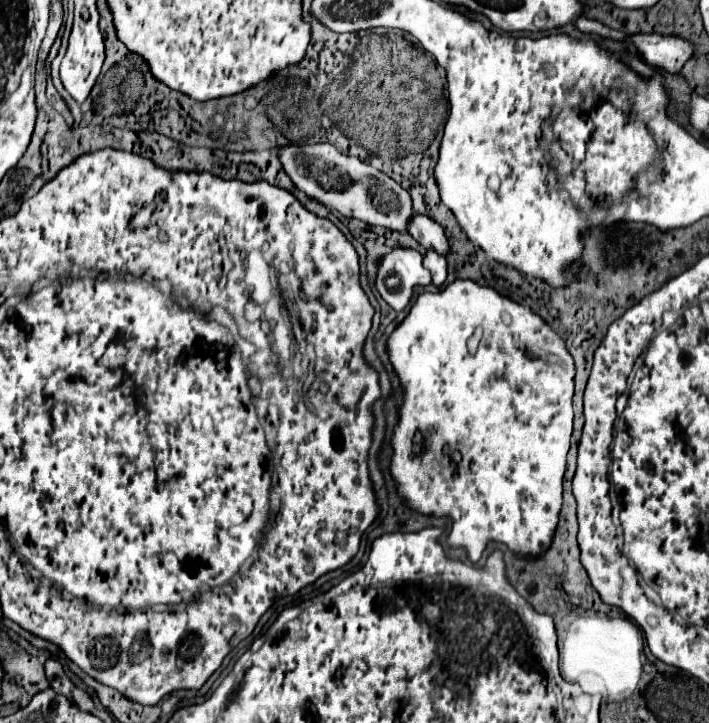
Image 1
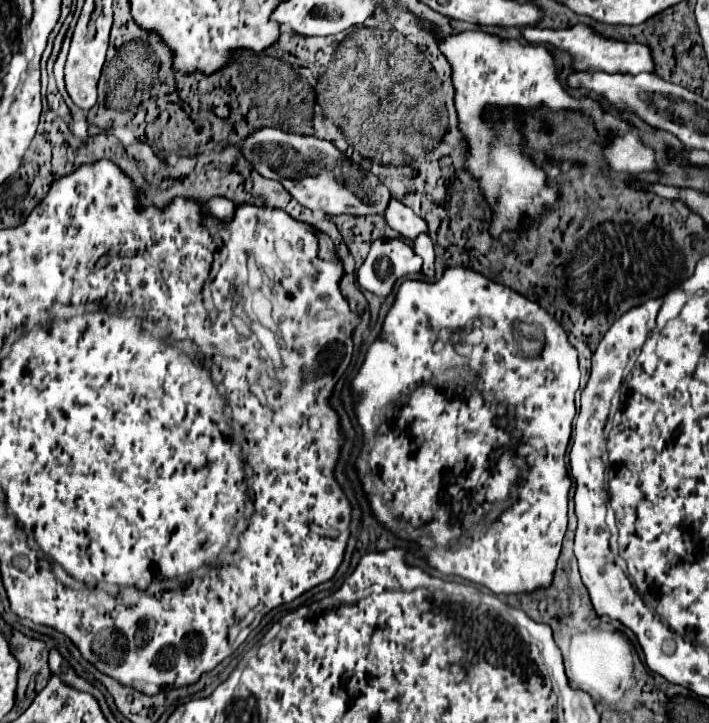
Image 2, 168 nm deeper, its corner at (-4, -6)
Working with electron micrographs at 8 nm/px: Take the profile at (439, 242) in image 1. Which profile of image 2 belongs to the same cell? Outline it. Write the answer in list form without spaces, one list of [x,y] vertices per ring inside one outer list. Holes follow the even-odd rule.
[[[390,198],[388,202],[388,210],[384,210],[384,220],[388,222],[388,226],[392,230],[396,230],[400,236],[414,240],[418,234],[426,234],[426,222],[416,216],[410,208],[406,208],[402,202],[398,202],[396,198]]]

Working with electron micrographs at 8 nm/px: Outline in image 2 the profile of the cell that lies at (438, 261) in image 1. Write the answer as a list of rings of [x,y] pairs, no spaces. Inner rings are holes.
[[[420,234],[420,238],[416,238],[414,244],[416,244],[416,254],[422,256],[422,260],[424,260],[422,272],[428,278],[434,278],[434,244],[432,244],[430,236],[428,234]]]

